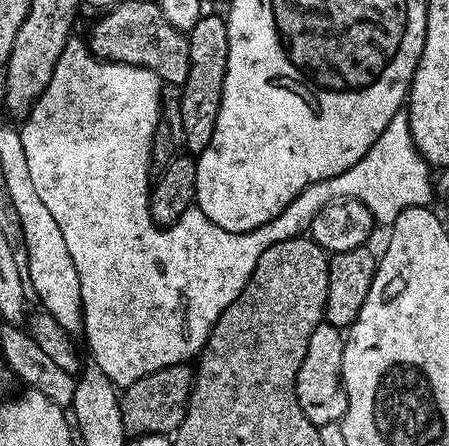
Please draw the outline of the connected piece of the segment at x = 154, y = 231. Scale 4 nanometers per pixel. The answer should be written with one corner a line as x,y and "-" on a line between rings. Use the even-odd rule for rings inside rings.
68,40
67,45
61,51
49,83
30,106
29,112
26,114
28,117
24,119
23,125
21,124
19,134
21,135
21,147
25,147
25,160
29,163
29,179
33,179
33,187
36,189
41,203
45,203
45,207
49,207
49,215
53,215
53,219
57,219
57,227
61,227
61,235
65,235
65,244
69,247
69,255
73,255
73,263
77,267
77,275
81,281
81,303
83,304
81,333
82,336
87,336
87,349
91,352
90,360
97,367
101,367
101,371
105,371
105,375
109,375
109,379
117,387
132,385
137,383
137,379
149,375
153,371
161,371
170,365
181,365
198,358
203,345
209,339
211,329
221,315
221,311
225,311
225,307
229,307
229,303
233,303
233,299
237,299
237,295
241,295
249,275
253,275
261,251
265,251
273,243
281,243
290,237
306,234
311,228
311,221
317,215
317,211
321,211
321,207
325,207
329,202
339,201
342,197
357,199
361,203
365,203
365,207
369,207
376,222
383,227
390,227
402,209
408,209
414,205
430,206
432,204
431,173
433,173
433,169
413,143
409,119
406,112
401,111
397,115
393,115
393,119
389,119
389,127
385,127
385,131
381,131
377,143
373,143
373,147
369,147
369,151
365,151
365,155
361,155
361,159
357,159
357,163
353,163
353,167
349,167
349,171
341,171
341,175
333,175
329,179
305,187
301,191
301,195
297,195
297,199
293,199
293,203
286,205
272,221
253,231
248,233
225,231
210,221
198,207
185,210
172,225
160,227
152,221
149,211
149,182
153,177
151,144
155,129
161,124
161,117
159,117
161,79
152,69
142,69
140,65
122,65
116,61
98,60
91,56
86,40
75,40

